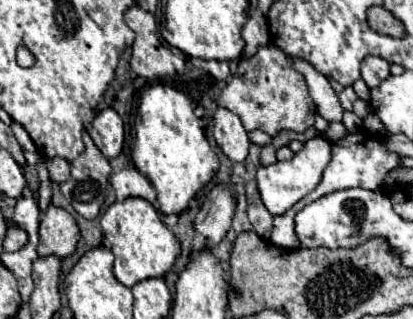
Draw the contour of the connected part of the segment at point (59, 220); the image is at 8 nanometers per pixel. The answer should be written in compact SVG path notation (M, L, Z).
M49 204L39 224L39 246L37 246L39 256L57 254L65 258L73 254L79 238L81 232L75 218L65 208Z

